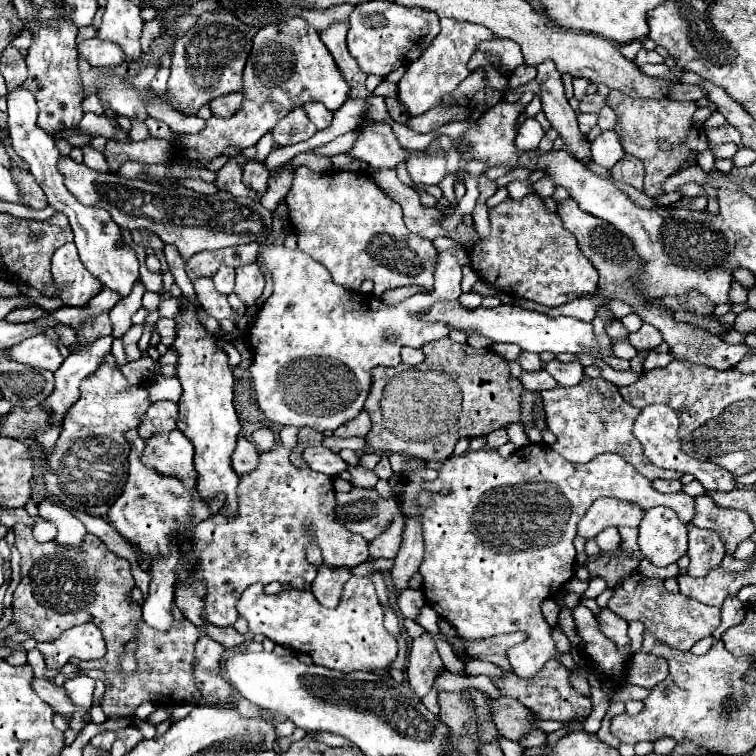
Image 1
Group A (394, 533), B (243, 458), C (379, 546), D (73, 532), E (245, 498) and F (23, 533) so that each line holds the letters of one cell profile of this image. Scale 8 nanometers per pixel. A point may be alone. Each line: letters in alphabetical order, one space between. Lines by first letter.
A C
B
D
E
F

